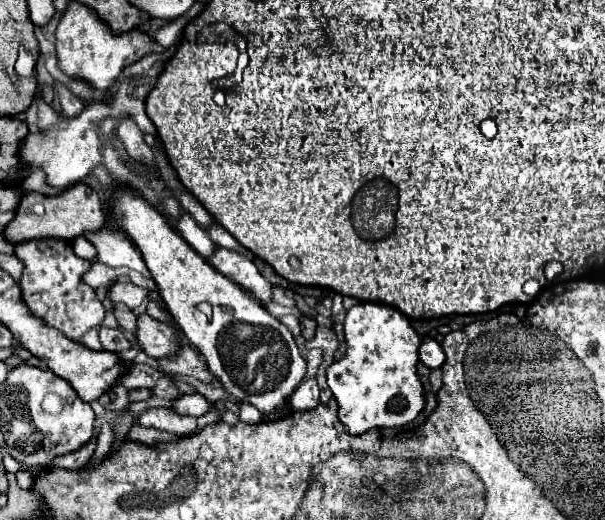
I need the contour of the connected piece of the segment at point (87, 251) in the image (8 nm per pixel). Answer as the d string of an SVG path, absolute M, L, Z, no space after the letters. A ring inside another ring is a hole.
M77 236L77 238L73 240L73 250L75 250L75 254L81 256L81 258L87 258L87 260L97 258L95 246L93 246L85 236Z

